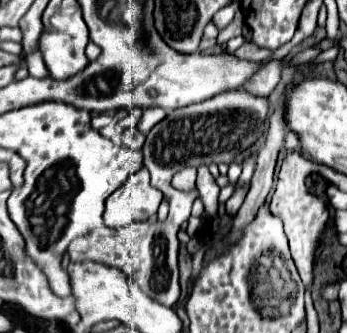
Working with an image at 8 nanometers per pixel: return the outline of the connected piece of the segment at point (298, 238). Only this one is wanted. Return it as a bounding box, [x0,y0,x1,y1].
[271,151,329,285]

